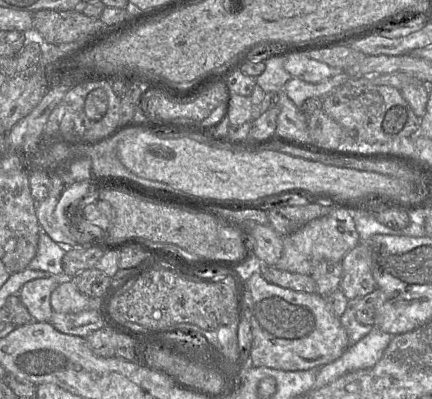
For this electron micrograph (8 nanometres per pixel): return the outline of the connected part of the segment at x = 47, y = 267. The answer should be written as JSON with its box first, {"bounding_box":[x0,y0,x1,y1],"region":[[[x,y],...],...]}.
{"bounding_box":[28,230,67,276],"region":[[[41,230],[36,255],[28,264],[28,268],[63,276],[61,261],[66,252],[67,248],[59,246]]]}

